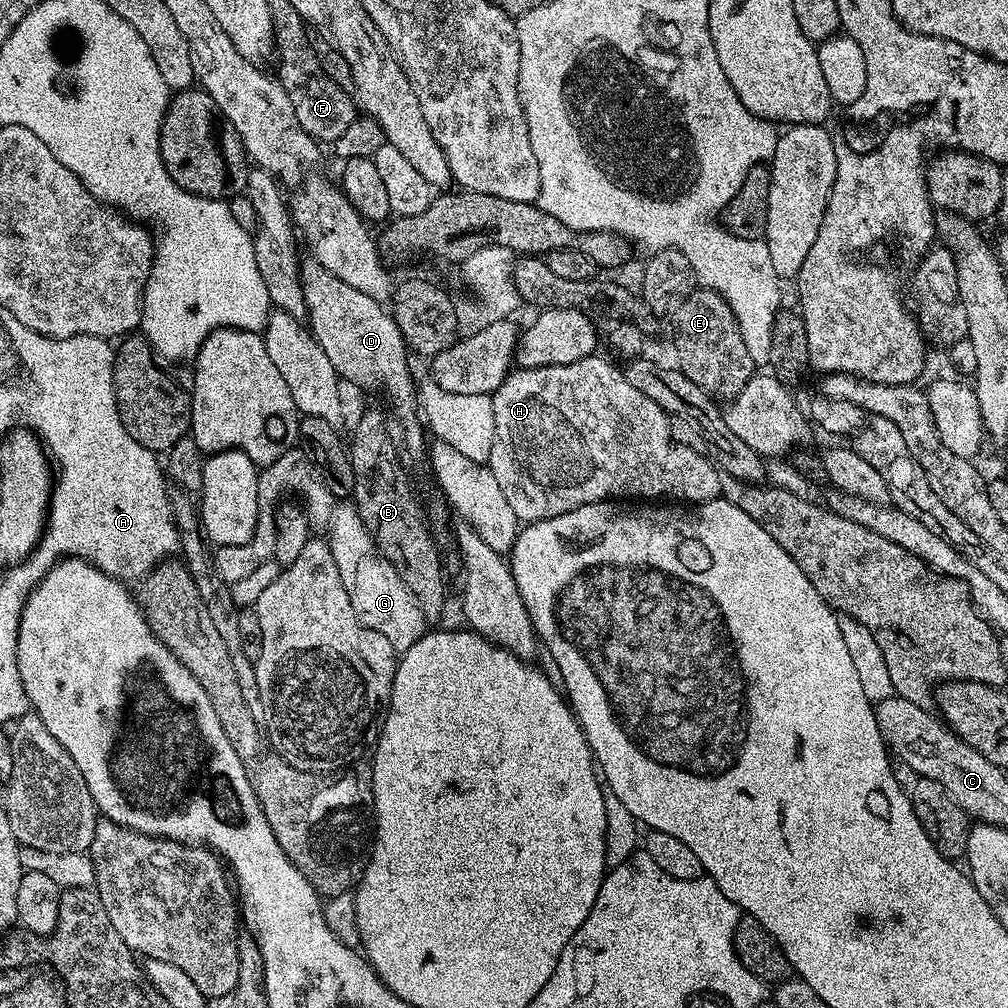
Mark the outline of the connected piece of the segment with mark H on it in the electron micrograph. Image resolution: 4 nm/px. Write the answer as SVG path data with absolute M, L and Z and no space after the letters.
M590 355L585 360L575 360L569 364L550 364L541 368L520 368L509 371L504 381L491 393L492 409L494 410L494 446L490 446L490 458L487 462L489 471L498 480L506 501L520 522L545 520L563 512L574 510L583 504L596 504L600 500L613 498L643 498L652 502L657 498L671 498L676 502L691 502L703 504L706 500L714 500L720 496L720 477L715 464L708 459L703 451L691 449L682 442L675 441L671 436L669 413L663 412L654 401L646 398L640 390L634 390L630 382L619 371L616 372L604 360L598 360L597 355Z

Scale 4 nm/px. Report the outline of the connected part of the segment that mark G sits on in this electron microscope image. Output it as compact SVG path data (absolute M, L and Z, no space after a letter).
M341 503L332 513L330 545L338 570L351 596L356 619L366 628L382 633L398 650L411 646L426 631L426 621L414 594L402 582L396 567L376 549L376 541L366 530L351 503Z

